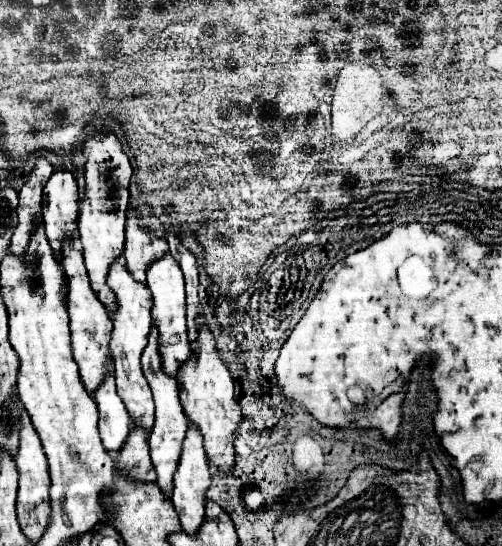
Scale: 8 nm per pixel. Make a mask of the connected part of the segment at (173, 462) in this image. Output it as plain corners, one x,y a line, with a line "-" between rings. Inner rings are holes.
151,330
149,344
141,358
143,374
151,386
153,400
155,400
155,426
149,436
149,446
151,446
151,460
153,460
155,472
157,472
157,486
161,488
165,498
169,498
169,494
173,492
173,474
177,470
177,458
181,456
181,446
183,446
185,432
187,432
187,418
185,418
185,412
179,402
179,384
175,378
165,376
165,372
161,370
159,358
161,356
157,354
157,330

